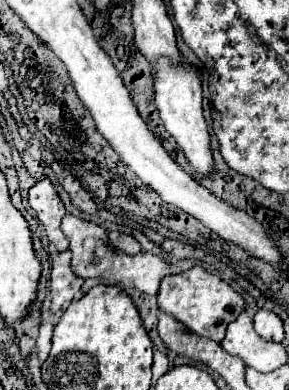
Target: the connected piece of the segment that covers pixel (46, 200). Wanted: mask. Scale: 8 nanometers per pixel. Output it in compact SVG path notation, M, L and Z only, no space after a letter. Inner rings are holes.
M43 178L39 180L27 194L27 202L29 206L37 212L39 220L45 226L45 232L49 236L49 242L55 244L55 248L59 252L69 248L69 240L61 230L61 220L65 216L65 206L55 190L55 186L51 184L51 180Z

